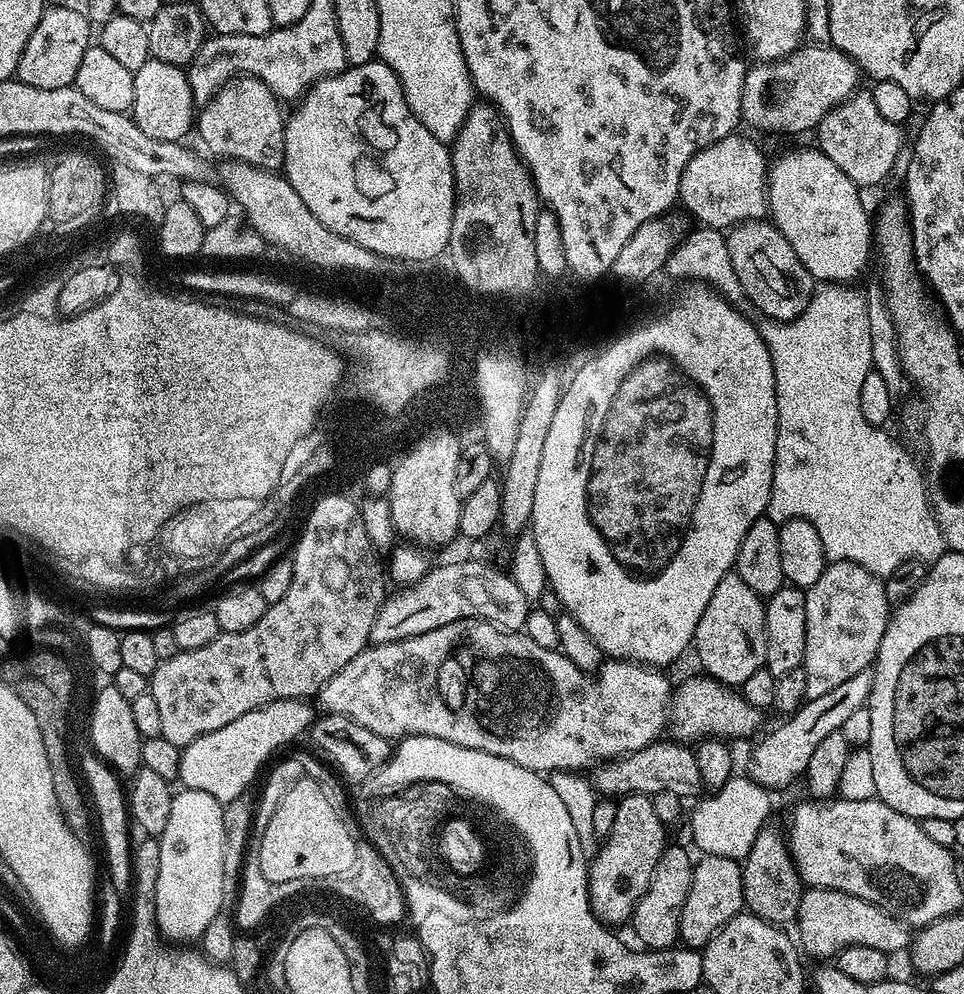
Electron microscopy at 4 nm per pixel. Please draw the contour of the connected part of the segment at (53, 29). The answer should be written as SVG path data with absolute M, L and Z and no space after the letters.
M55 6L45 7L38 26L30 34L22 54L18 58L15 79L26 86L38 86L42 90L69 87L75 81L78 62L89 47L88 28L90 22L75 10Z

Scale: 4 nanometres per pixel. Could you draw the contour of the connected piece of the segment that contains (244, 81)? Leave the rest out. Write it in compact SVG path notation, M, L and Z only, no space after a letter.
M243 74L232 77L227 84L223 84L216 91L215 96L203 105L198 112L198 132L204 139L204 144L224 160L241 160L244 164L252 164L256 168L280 170L284 167L284 125L286 112L283 112L281 101L276 99L274 93L262 82L253 76Z

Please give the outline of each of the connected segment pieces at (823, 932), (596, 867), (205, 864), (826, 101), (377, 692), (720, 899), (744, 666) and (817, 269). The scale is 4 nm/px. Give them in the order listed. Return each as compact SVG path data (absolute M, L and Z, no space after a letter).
M808 888L801 895L794 928L800 931L799 947L812 956L834 958L842 950L859 944L895 954L900 951L903 953L910 944L908 925L890 915L885 908L874 906L862 898L854 898L854 894L829 888Z
M619 797L610 834L603 837L588 866L588 901L600 923L617 926L631 921L642 894L646 894L646 886L650 886L650 874L664 853L664 832L666 825L655 813L652 797Z
M184 788L173 795L170 802L170 818L166 830L158 838L160 857L156 875L156 894L152 897L152 907L157 929L168 942L196 942L210 926L210 922L221 915L226 889L224 886L224 805L202 790Z
M801 46L780 60L753 63L745 71L740 99L740 119L745 125L760 132L785 132L788 136L811 133L834 106L852 99L861 87L859 66L834 47L812 47L816 48Z
M455 620L446 626L438 626L438 630L430 630L426 634L363 648L357 656L350 658L350 662L346 662L346 666L342 666L342 670L338 670L338 674L334 674L334 678L330 678L330 682L326 682L326 686L320 688L318 701L320 700L325 713L350 718L358 722L358 726L366 726L366 730L374 730L374 734L385 736L390 742L406 736L433 736L442 738L446 742L454 742L463 748L482 750L486 754L501 756L531 772L551 774L557 771L584 770L582 768L588 770L595 765L603 764L606 760L629 756L634 750L642 750L661 739L663 732L660 731L665 731L668 723L668 702L672 699L674 684L660 672L663 671L647 664L608 658L594 674L589 675L578 666L574 666L570 658L564 656L561 651L545 650L535 642L530 642L530 638L524 635L523 631L505 632L504 629L488 624L485 620Z
M701 855L692 865L690 894L686 894L686 906L682 906L679 943L686 948L703 949L726 922L730 922L745 911L742 894L741 861L717 856Z
M735 571L727 572L714 586L714 595L706 602L706 610L702 610L702 618L698 618L698 626L694 637L694 652L707 675L718 682L729 686L743 686L746 678L754 674L754 670L765 667L766 658L766 626L764 625L765 601Z
M819 147L796 148L793 152L784 152L776 161L771 161L768 169L768 212L771 223L794 246L794 254L806 266L813 281L829 284L847 285L856 282L868 264L868 255L874 252L874 224L870 212L864 209L861 189L857 188Z

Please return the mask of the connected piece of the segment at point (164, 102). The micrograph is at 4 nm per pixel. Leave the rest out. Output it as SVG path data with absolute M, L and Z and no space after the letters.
M149 58L134 74L134 100L130 115L138 130L150 134L150 138L183 141L184 135L194 128L194 101L187 71L181 65Z

